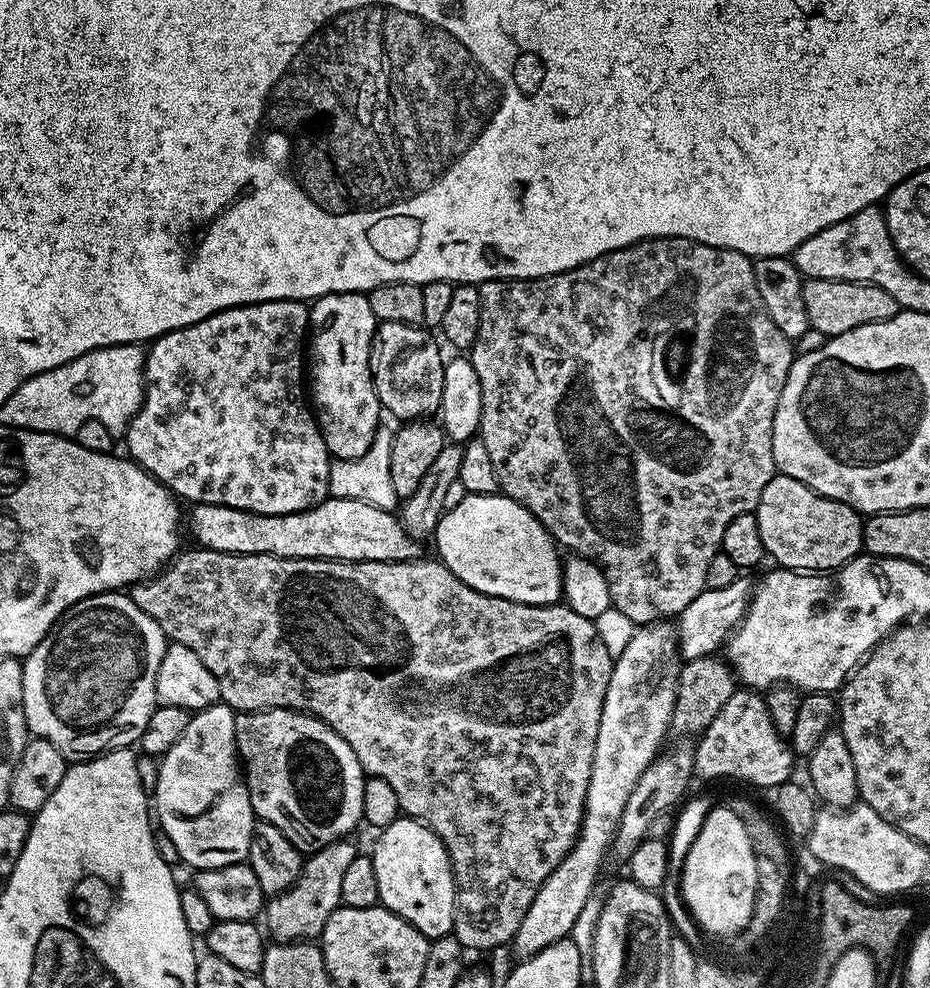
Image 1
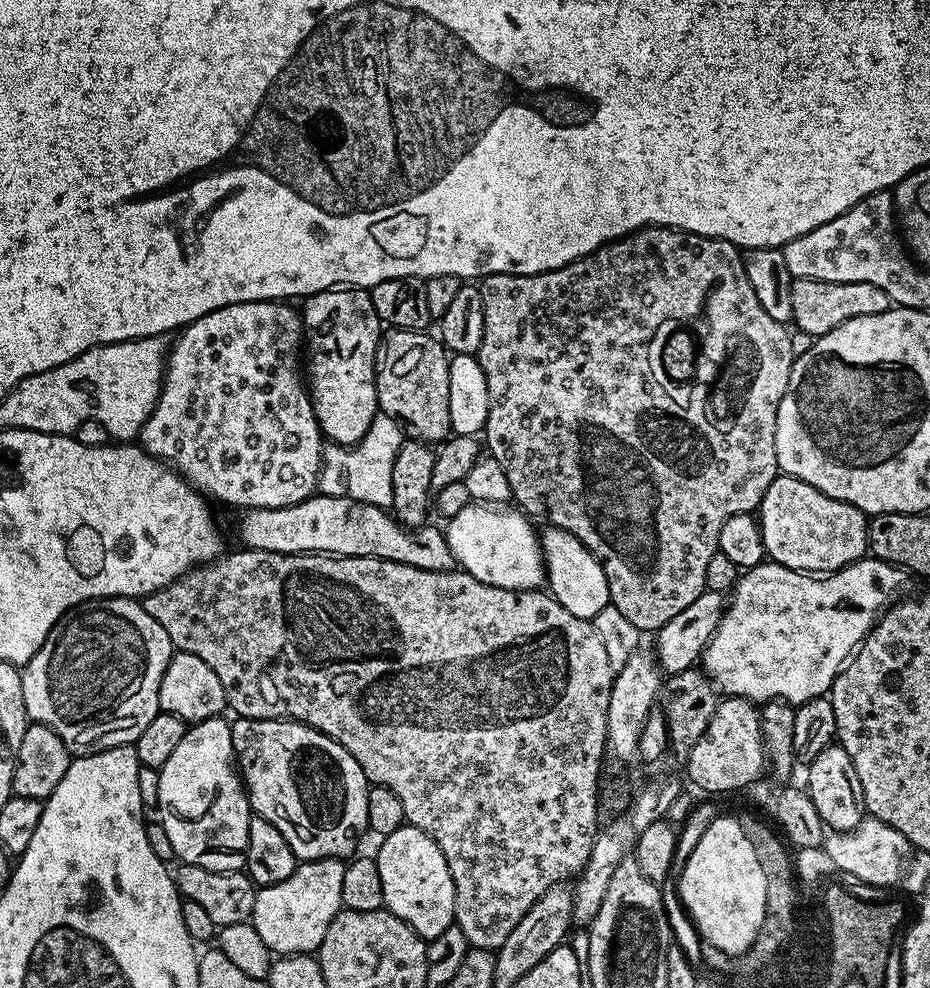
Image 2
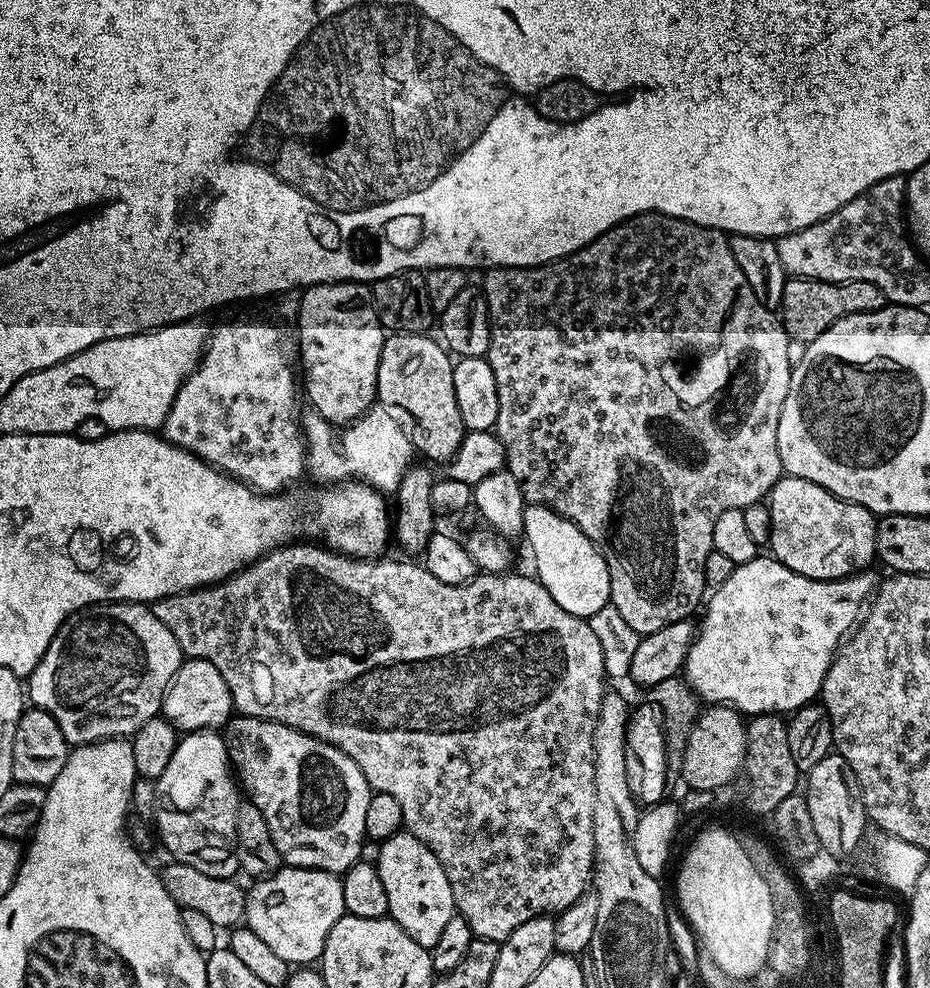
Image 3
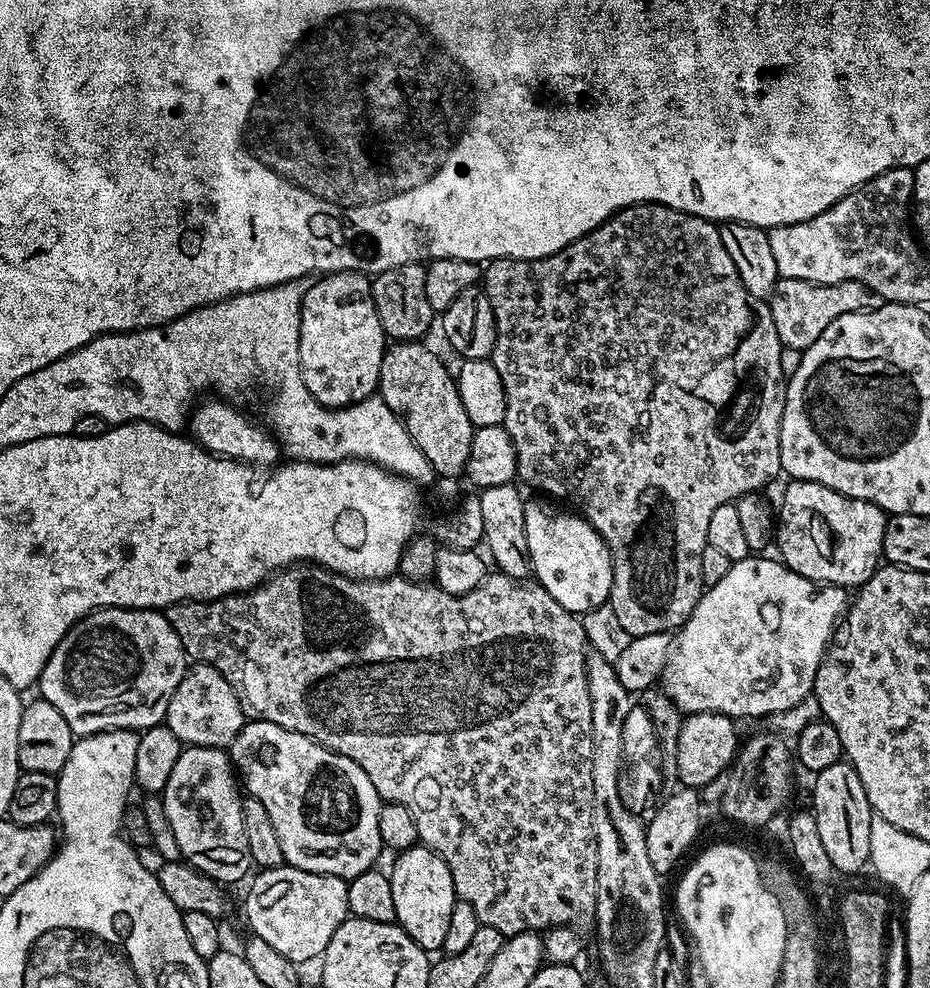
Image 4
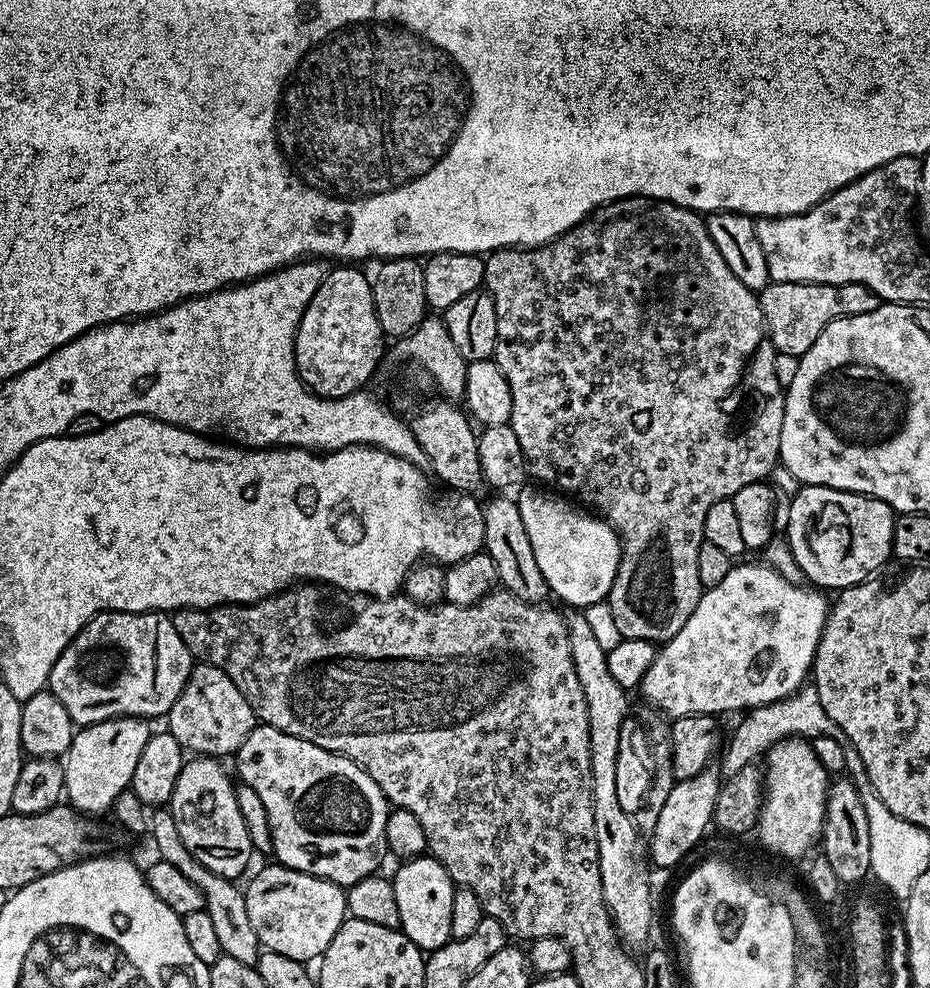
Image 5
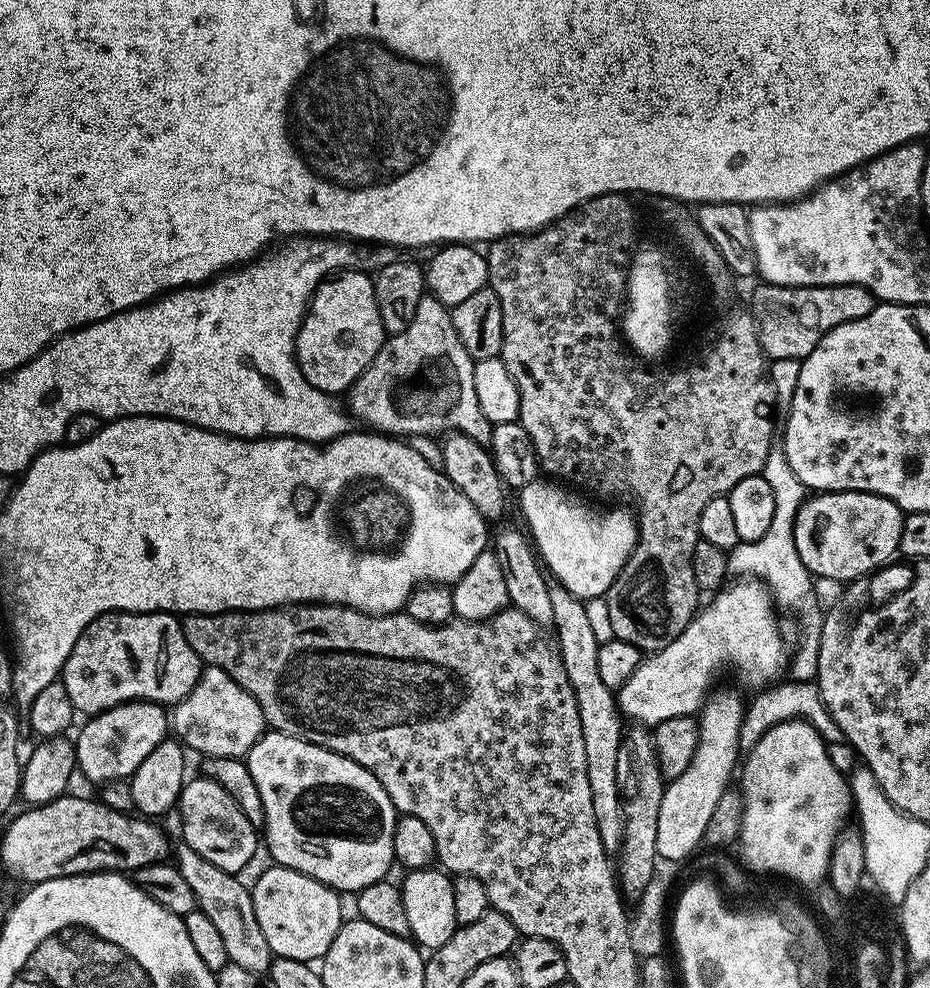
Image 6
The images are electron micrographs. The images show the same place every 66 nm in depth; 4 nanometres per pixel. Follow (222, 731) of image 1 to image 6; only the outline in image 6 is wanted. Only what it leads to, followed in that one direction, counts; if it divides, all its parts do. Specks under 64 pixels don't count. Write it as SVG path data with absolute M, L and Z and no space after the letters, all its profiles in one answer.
M197 775L197 780L189 779L180 791L180 832L183 843L190 846L206 862L214 862L214 866L222 866L227 872L243 873L243 868L256 856L256 836L258 840L258 829L246 818L246 814L238 806L238 802L218 782L211 780L209 776Z

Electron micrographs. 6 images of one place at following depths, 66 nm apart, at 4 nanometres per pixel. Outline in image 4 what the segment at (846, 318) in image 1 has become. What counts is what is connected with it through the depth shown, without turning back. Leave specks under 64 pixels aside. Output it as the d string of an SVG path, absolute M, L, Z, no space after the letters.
M781 278L777 280L767 305L768 313L772 315L774 322L774 330L778 330L781 345L788 350L803 350L818 342L822 330L826 330L826 326L830 326L834 318L842 318L842 314L869 312L880 308L885 302L882 294L867 288L861 280L815 284L798 278Z

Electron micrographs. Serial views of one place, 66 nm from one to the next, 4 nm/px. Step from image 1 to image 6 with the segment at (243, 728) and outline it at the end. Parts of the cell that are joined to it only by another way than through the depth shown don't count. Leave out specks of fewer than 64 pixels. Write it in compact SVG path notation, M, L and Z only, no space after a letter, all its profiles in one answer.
M275 730L265 731L260 740L254 742L254 746L249 750L246 757L246 763L250 775L254 778L254 786L258 786L258 794L262 798L262 806L264 807L262 836L263 839L264 836L268 839L268 852L276 859L273 861L279 867L298 870L302 874L322 882L328 888L336 889L337 893L340 894L345 894L344 892L349 892L349 894L361 892L366 886L374 886L374 882L385 879L389 875L388 871L394 868L394 830L396 829L398 813L395 806L390 802L386 790L382 790L378 778L374 778L374 774L370 774L370 770L358 766L358 762L354 762L342 754L331 752L322 746L306 742L302 738L294 738L290 734Z

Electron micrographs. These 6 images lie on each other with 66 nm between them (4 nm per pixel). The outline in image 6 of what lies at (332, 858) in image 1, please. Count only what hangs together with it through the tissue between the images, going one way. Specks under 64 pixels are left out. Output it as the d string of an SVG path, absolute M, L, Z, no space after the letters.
M271 866L251 885L254 918L262 926L266 942L276 958L294 958L305 962L319 961L330 950L330 942L342 923L340 900L336 889L302 874L298 870Z

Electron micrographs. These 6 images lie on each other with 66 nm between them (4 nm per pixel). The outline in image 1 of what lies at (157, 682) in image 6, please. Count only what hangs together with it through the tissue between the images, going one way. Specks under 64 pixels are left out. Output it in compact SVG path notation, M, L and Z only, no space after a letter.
M121 591L100 592L97 596L86 598L64 611L63 618L56 621L54 627L34 646L29 656L23 657L22 667L22 702L24 703L24 721L28 723L29 733L35 739L45 740L54 746L66 758L91 758L99 756L102 752L110 752L113 748L126 748L135 745L139 741L142 730L146 730L146 722L150 722L152 712L156 707L156 675L158 666L162 662L162 656L168 645L167 636L148 614L142 613L138 606L134 605L131 595Z

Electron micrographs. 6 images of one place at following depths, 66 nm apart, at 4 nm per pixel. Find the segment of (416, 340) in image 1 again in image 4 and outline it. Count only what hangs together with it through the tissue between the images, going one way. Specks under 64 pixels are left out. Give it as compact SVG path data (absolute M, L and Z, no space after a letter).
M396 342L385 351L380 367L378 394L403 420L414 446L426 454L437 477L459 477L467 469L473 426L462 406L453 373L424 345L424 342Z

